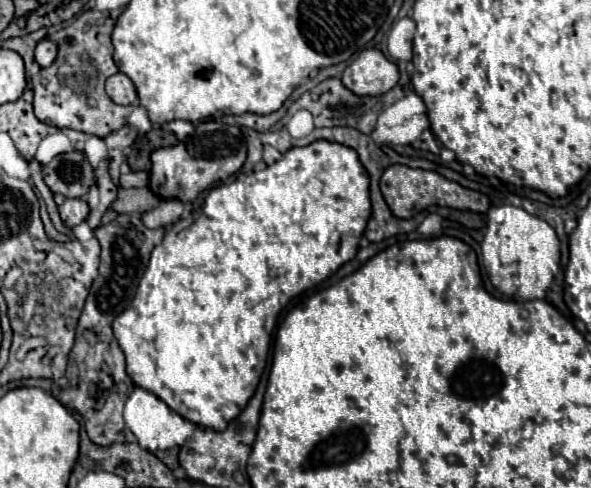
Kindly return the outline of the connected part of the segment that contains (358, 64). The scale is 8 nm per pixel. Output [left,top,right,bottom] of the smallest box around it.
[342,48,398,96]

